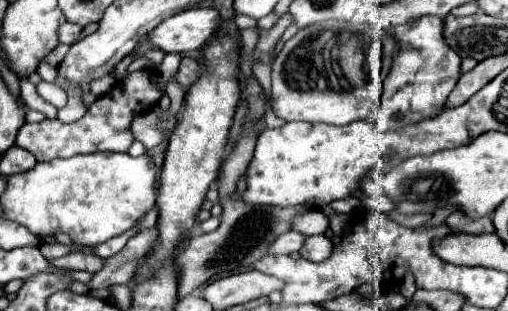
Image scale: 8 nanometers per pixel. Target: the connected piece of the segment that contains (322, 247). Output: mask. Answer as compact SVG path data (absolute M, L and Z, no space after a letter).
M312 235L312 237L306 239L300 255L304 259L308 259L308 261L322 263L324 259L328 259L332 255L332 251L334 251L334 245L332 245L332 241L328 237L324 237L324 235Z

